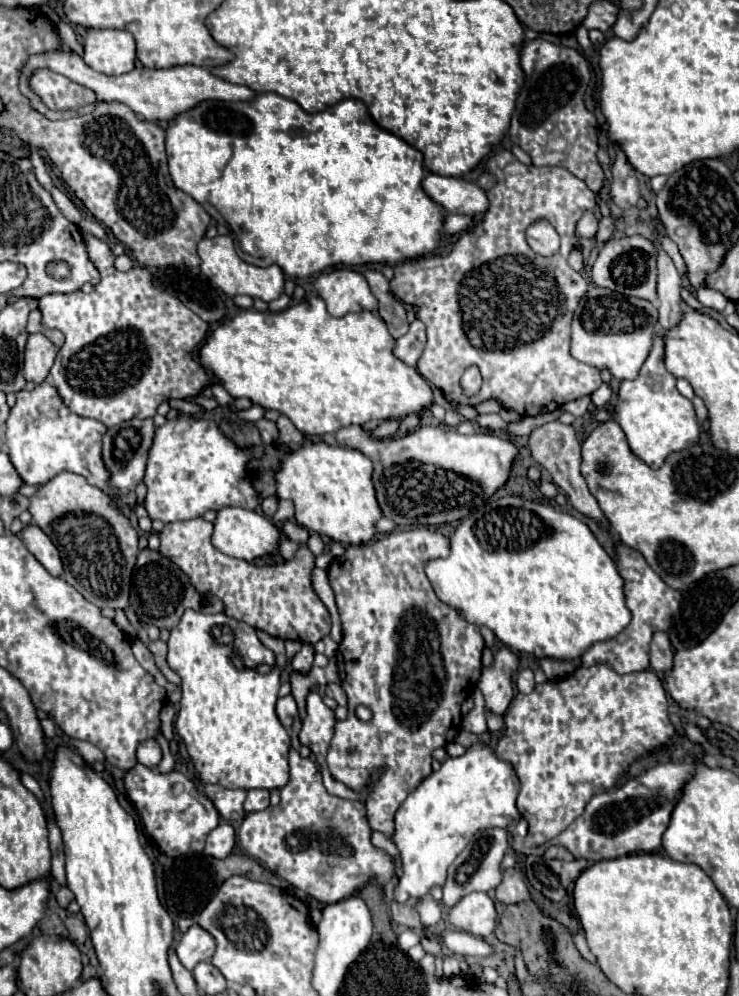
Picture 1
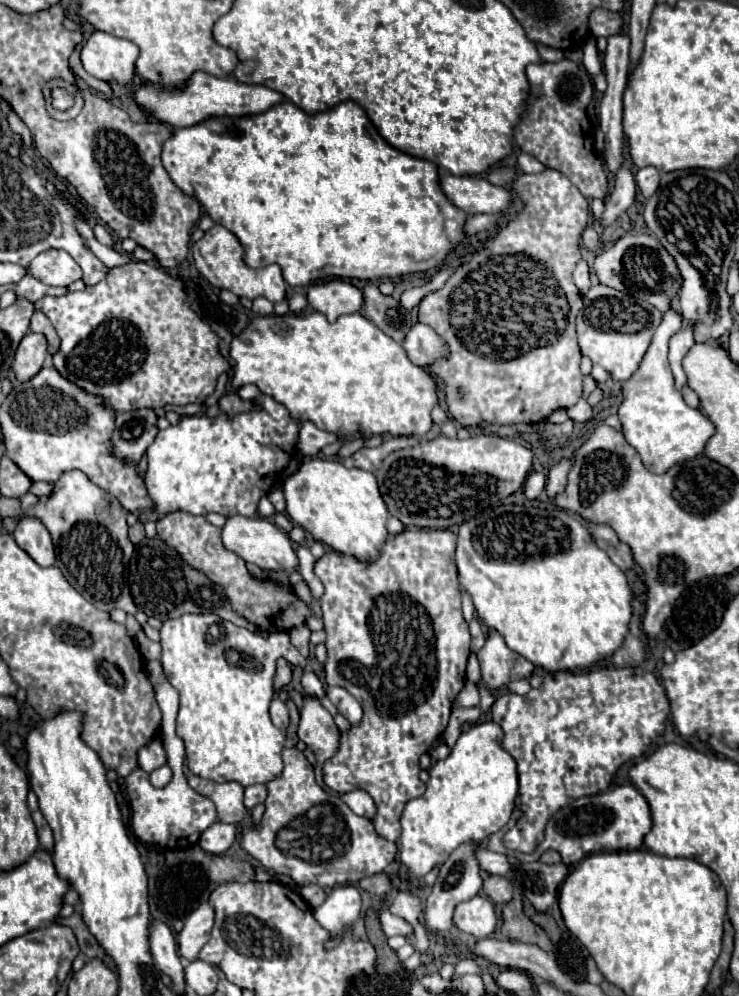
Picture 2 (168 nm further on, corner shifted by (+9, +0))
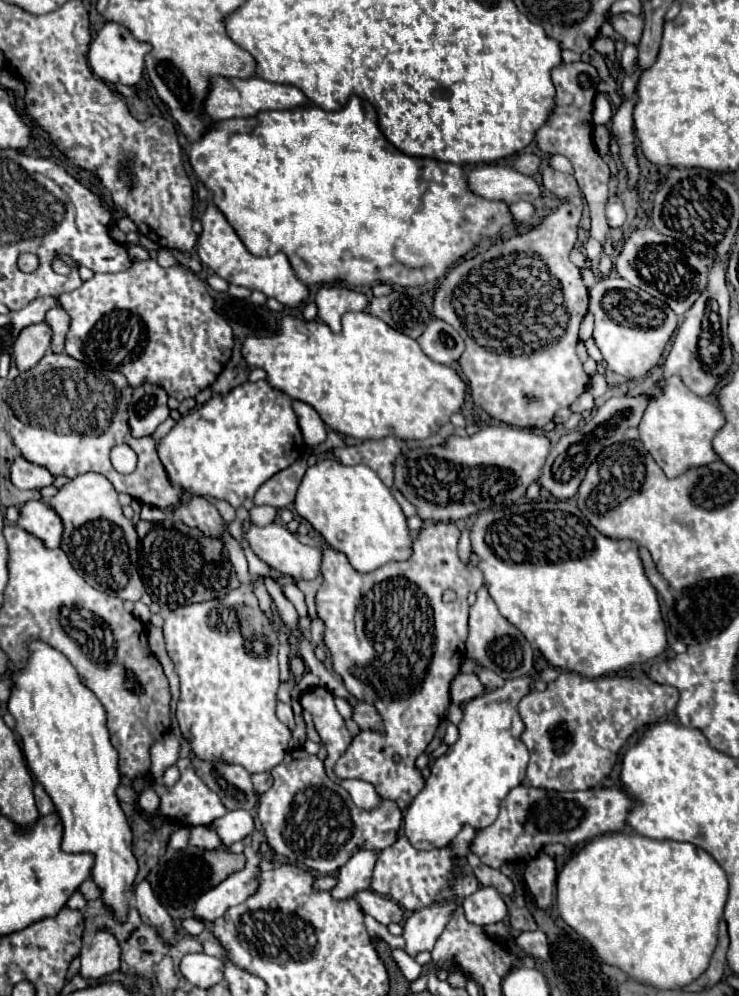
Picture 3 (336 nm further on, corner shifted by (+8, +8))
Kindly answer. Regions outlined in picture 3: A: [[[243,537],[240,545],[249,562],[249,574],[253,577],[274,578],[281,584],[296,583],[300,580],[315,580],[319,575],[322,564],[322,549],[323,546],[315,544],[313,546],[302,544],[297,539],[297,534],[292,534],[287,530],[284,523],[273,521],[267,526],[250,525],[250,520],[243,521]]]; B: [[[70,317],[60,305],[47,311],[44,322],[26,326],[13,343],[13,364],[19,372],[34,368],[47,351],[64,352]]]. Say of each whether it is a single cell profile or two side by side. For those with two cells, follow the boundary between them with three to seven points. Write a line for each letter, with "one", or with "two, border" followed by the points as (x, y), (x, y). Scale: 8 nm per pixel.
A: two, border (250, 525), (246, 531), (245, 538), (252, 551), (271, 567), (296, 580)
B: two, border (44, 322), (52, 332), (49, 349)

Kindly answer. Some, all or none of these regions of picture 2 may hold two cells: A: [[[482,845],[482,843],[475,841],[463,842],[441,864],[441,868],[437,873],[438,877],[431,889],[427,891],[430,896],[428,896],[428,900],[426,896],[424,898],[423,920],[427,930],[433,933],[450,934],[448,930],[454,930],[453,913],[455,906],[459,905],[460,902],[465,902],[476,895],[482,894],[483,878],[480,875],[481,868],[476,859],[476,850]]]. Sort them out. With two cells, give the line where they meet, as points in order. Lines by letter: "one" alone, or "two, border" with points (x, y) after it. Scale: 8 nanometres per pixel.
A: one

